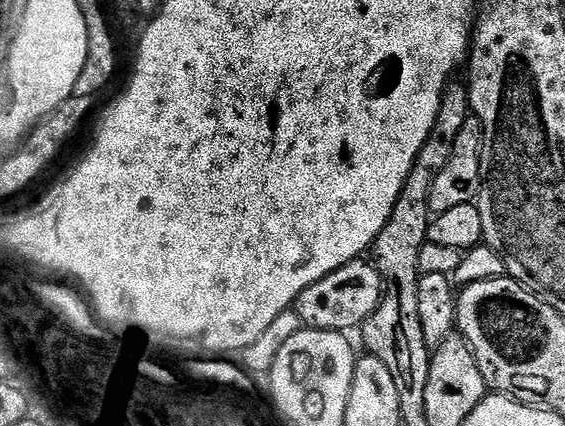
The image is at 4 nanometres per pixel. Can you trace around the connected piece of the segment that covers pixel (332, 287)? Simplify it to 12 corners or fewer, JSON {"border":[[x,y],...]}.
{"border":[[360,258],[295,299],[304,329],[350,333],[377,310],[381,274]]}

